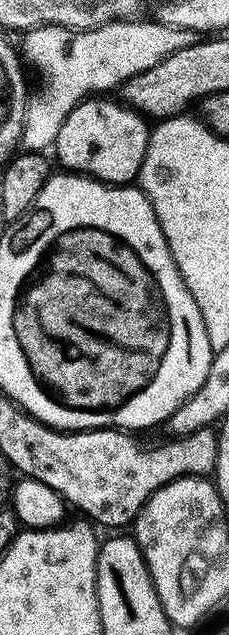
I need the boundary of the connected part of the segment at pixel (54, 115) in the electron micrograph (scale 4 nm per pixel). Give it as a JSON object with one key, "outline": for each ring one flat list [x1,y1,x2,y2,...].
{"outline":[[137,19,132,20,113,20,111,24,105,24,104,26,100,26,99,28,91,28,88,32,74,32,72,35,71,29,61,28,59,24,49,24,48,26,44,26,43,28,34,28,31,32,25,33,24,39,26,40,23,44,20,44,21,51,24,53,25,59,28,61,30,59,30,64,35,68,38,72,43,72,42,76,42,100,38,100,29,105,26,110,26,121,24,122,24,126,22,127,22,139,20,141,21,147,25,149,27,152,37,152,37,153,45,153,47,150,53,149,54,140,58,136,58,131,60,130,60,126,64,122,64,118,68,118,68,114,72,109,75,108,77,104,82,103,83,100,87,99,91,94,106,94,110,87,113,89,115,87,116,82,121,81,123,78,128,76,135,76,138,72,143,72,144,70,148,70,152,66,156,66,163,60,164,58,168,58,168,54,172,54,176,50,180,50,184,46,188,46,189,44,195,43,196,36,193,32,185,32,184,30,180,30,179,28,170,28,166,24,159,24,157,22,149,22,150,24,138,24]]}

